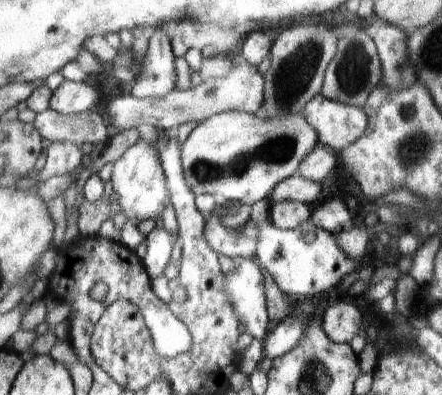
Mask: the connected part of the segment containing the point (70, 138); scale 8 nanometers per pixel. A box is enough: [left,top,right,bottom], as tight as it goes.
[34,108,112,146]

